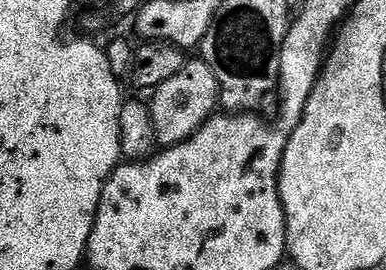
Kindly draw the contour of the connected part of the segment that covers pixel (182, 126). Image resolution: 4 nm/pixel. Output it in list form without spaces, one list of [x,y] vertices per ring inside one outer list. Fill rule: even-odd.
[[[201,60],[187,61],[186,69],[181,70],[172,80],[164,80],[164,84],[152,91],[149,99],[151,122],[154,125],[154,136],[157,145],[162,148],[178,146],[188,140],[204,123],[213,118],[220,106],[220,91],[218,81],[208,68],[208,64]]]

